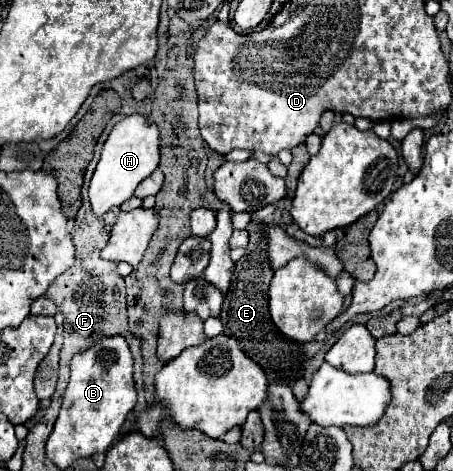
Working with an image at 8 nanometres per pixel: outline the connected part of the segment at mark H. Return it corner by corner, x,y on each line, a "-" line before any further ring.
132,113
118,121
110,131
96,171
90,181
90,203
96,217
102,217
110,209
118,209
124,201
134,195
134,189
146,179
160,163
160,131
148,115

